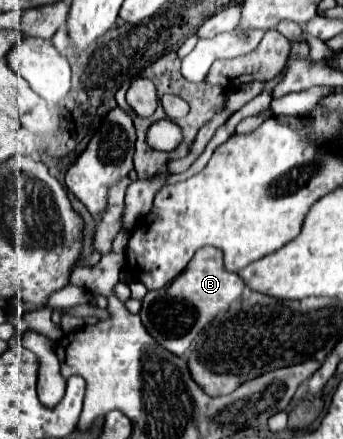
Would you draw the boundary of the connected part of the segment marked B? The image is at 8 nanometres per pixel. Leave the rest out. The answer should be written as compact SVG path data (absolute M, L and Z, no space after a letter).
M203 247L195 253L189 265L173 283L163 289L149 291L143 299L141 321L149 335L175 355L183 355L197 339L199 331L209 325L217 313L227 311L229 305L243 295L245 281L237 273L229 273L223 265L223 251L217 247Z

